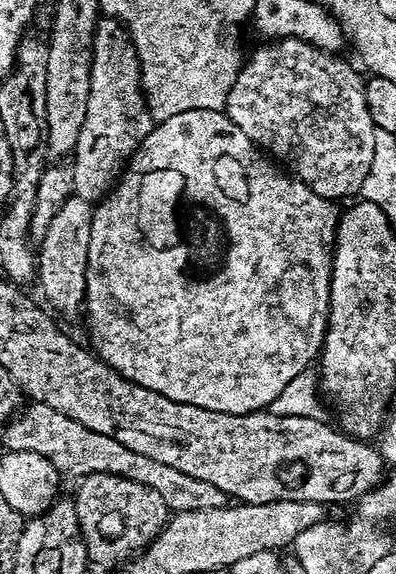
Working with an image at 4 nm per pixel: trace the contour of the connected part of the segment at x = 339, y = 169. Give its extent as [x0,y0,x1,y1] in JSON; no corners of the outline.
[226,38,378,200]

